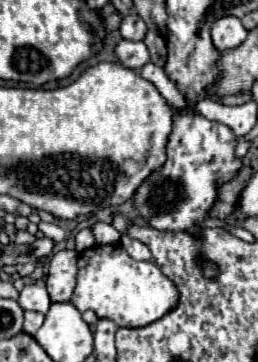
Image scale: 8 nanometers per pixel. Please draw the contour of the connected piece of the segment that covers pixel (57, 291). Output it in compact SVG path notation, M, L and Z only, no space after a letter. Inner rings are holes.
M64 249L52 255L50 267L48 267L48 279L46 279L50 301L54 303L70 301L72 291L76 287L76 273L78 273L76 261L78 261L76 251Z

